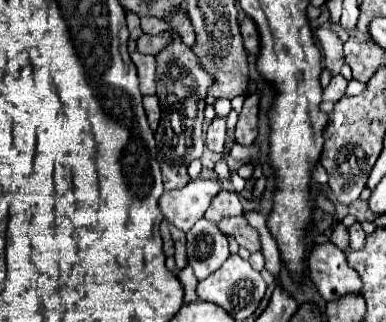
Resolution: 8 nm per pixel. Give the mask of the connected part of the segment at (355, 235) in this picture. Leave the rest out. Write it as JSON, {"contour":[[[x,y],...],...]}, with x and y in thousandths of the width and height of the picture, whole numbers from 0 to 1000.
{"contour":[[[922,686],[912,705],[902,705],[902,717],[907,717],[907,773],[938,773],[943,767],[943,742],[948,742],[938,693]]]}

